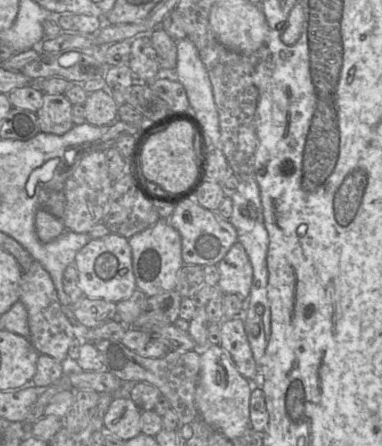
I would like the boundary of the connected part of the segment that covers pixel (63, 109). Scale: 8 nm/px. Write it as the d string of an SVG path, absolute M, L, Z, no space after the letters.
M44 94L42 107L36 112L41 132L63 135L72 129L72 107L64 94Z

